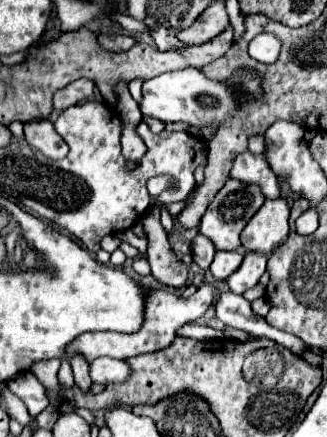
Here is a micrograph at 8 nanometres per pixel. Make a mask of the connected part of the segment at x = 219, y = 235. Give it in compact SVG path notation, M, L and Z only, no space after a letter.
M231 178L209 204L209 208L201 220L199 232L203 236L211 238L215 242L217 250L239 250L241 248L239 234L247 226L247 222L253 218L253 214L263 206L263 202L265 202L265 198L263 198L263 192L259 190L259 186Z

